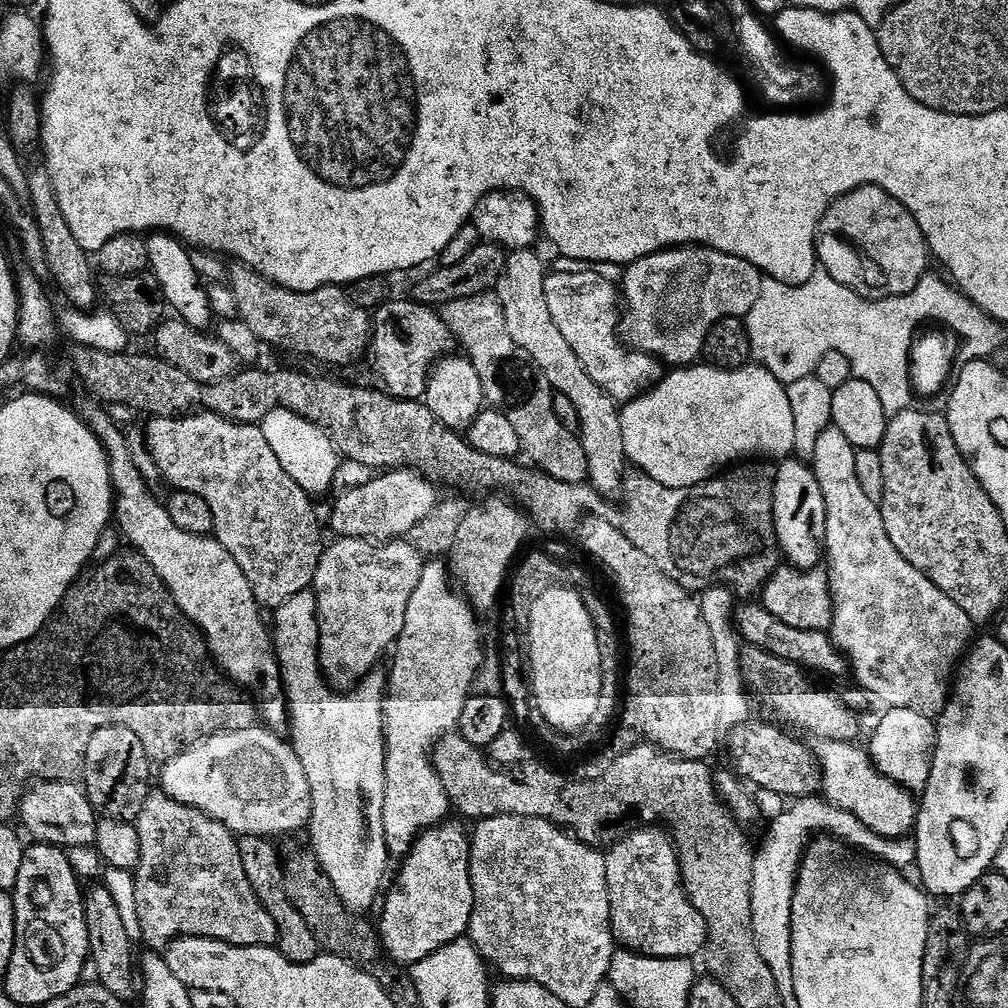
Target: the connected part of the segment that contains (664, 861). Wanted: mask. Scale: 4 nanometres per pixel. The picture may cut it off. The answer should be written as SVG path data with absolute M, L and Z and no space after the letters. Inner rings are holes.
M645 826L636 829L623 836L615 844L607 849L604 861L606 862L606 886L610 894L610 922L612 923L612 936L615 938L617 945L621 949L637 952L640 956L653 956L654 958L678 958L679 960L692 960L696 955L703 953L708 947L708 927L706 926L706 918L702 918L702 914L698 914L698 910L693 906L686 890L684 889L684 881L680 874L680 855L676 852L676 845L673 837L669 835L663 827Z

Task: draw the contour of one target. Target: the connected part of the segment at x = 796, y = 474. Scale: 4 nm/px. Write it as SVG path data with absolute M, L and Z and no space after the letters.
M788 458L777 467L773 512L783 559L797 570L821 567L826 556L826 498L822 498L822 486L805 461Z

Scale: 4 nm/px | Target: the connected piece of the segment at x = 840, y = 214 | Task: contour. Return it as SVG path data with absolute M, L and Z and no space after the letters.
M867 184L848 192L831 204L820 223L820 231L816 242L818 264L829 271L835 282L842 283L850 290L863 296L868 301L905 296L918 286L918 282L929 271L930 253L928 243L914 222L914 214L902 206L886 190L873 184Z

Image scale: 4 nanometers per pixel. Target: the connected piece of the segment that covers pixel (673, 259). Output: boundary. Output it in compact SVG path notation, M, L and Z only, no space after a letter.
M663 248L660 252L638 258L622 272L622 300L626 305L622 316L623 341L633 351L654 356L665 366L695 365L703 357L710 330L714 330L722 318L744 318L760 299L765 279L764 273L750 262L734 258L734 254L722 254L713 248Z

